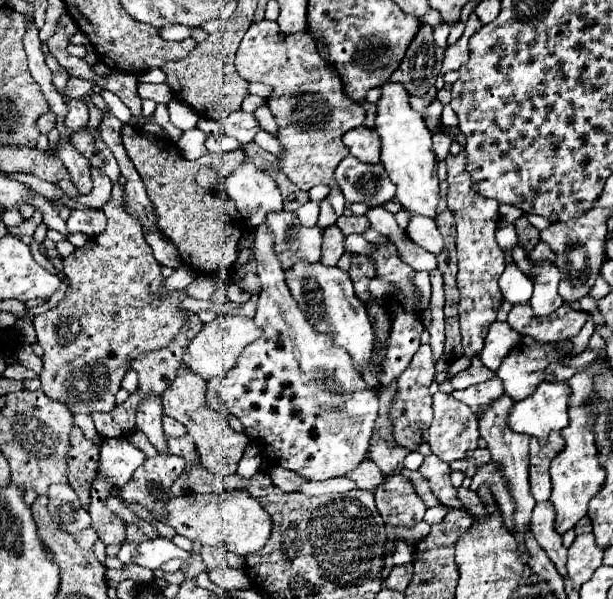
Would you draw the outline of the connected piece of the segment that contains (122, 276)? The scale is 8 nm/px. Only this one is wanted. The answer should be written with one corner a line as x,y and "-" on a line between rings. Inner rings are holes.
83,127
75,131
73,145
93,167
105,171
113,181
113,201
103,207
107,229
61,259
69,289
53,309
37,315
33,325
39,345
45,351
43,371
39,375
45,395
65,401
71,413
93,415
107,413
115,407
121,379
137,355
165,347
177,335
181,315
185,315
179,299
187,297
187,293
177,291
165,299
157,297
163,283
161,267
139,223
123,209
123,185
117,183
121,173
99,129

